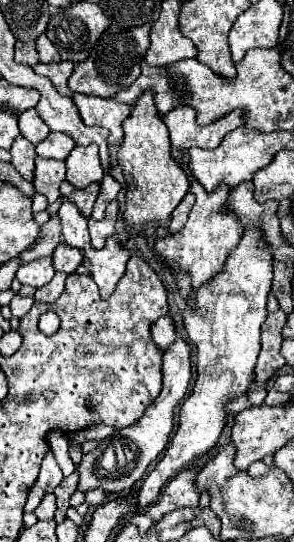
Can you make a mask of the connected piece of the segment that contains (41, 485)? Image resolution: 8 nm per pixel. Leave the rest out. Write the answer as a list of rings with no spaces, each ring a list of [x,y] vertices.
[[[49,450],[41,462],[41,472],[39,472],[39,478],[37,482],[33,484],[33,488],[29,490],[29,500],[27,500],[27,506],[25,506],[25,512],[33,512],[39,502],[43,500],[45,494],[53,492],[59,482],[63,480],[63,474],[61,474],[61,468],[57,466],[55,458],[53,458],[53,452]]]

